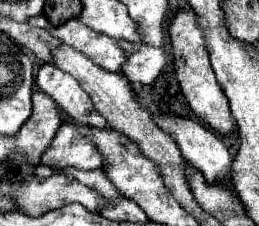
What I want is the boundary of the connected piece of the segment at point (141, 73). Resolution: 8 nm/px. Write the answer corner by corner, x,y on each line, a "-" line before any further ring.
121,40
121,44
125,44
125,52
129,52
129,64
125,64
125,68
121,68
123,74
129,76
129,80
133,80
133,82
153,84
167,66
165,50
149,46
145,42
135,44
135,42

